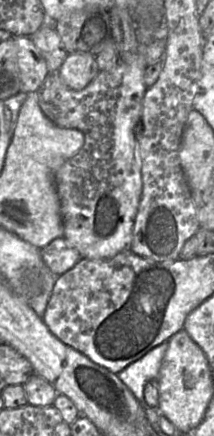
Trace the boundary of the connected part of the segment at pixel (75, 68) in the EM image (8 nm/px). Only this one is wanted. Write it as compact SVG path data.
M87 52L68 54L57 71L63 83L73 90L86 87L99 72L96 57Z

